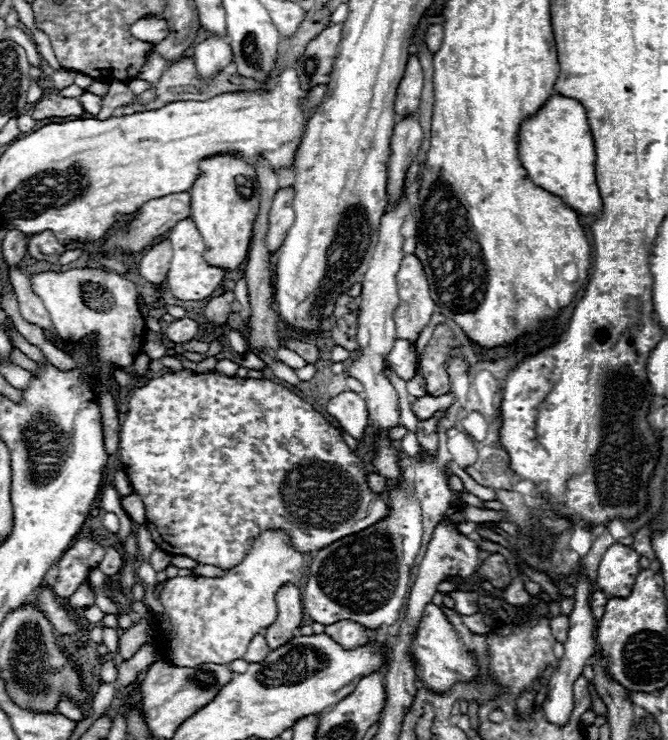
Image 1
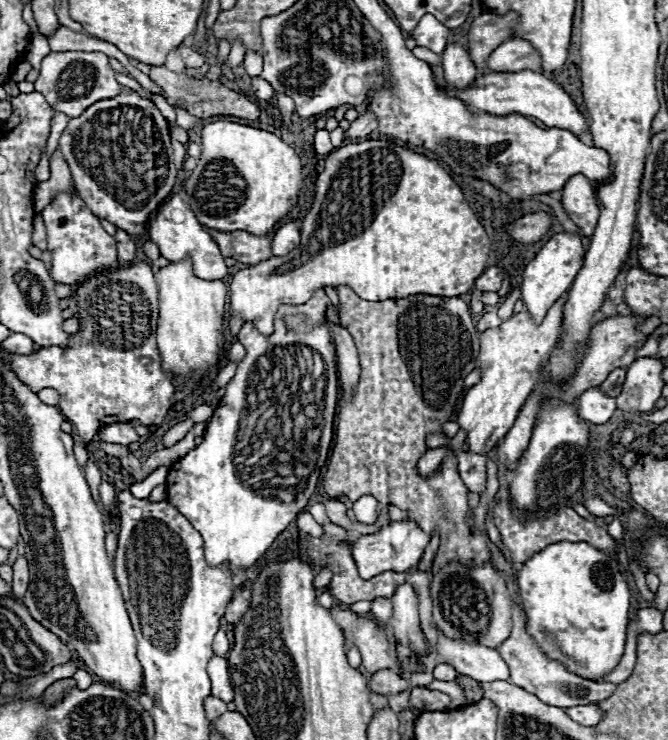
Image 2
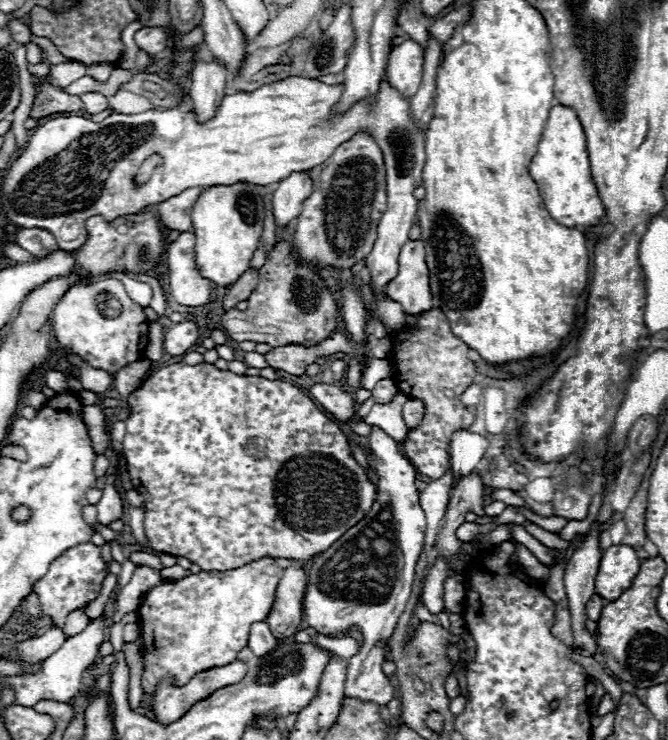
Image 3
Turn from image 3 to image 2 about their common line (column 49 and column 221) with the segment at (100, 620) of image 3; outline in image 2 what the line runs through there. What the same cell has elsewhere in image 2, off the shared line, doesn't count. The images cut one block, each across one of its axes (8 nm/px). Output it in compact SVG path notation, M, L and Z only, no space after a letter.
M214 656L208 662L208 676L212 680L212 696L232 702L234 700L234 690L230 684L230 672L228 672L228 660L222 656Z

